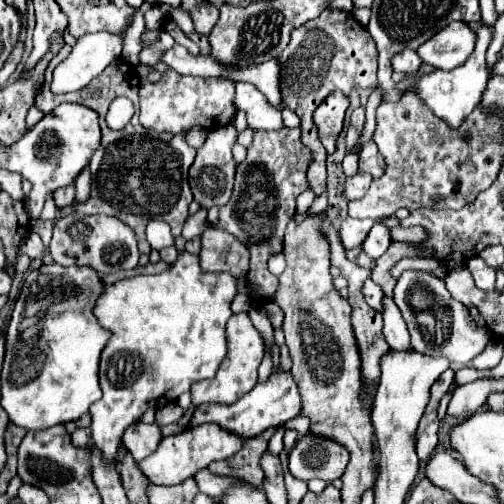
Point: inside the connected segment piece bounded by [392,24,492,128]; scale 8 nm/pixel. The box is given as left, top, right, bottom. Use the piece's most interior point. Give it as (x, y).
(453, 95)

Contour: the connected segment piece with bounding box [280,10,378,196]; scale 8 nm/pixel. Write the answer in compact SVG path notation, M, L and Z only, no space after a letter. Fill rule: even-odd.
M328 10L318 18L302 24L292 32L290 44L280 56L282 66L282 100L284 106L294 110L302 120L302 142L312 150L312 164L308 168L310 190L322 194L326 190L326 152L320 144L312 112L322 104L326 96L334 90L350 94L358 84L362 88L376 86L376 46L372 36L364 29L350 12ZM354 68L354 72L352 72Z

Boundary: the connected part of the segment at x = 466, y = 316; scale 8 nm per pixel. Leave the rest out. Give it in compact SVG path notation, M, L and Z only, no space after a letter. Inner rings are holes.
M404 270L402 276L398 278L396 288L394 288L394 302L400 308L402 318L406 320L406 326L408 326L408 332L410 332L410 338L412 338L412 348L416 348L418 352L424 352L424 354L442 354L442 356L446 356L454 370L460 370L460 368L468 366L470 360L476 354L480 354L492 338L490 330L478 328L476 322L472 320L468 308L462 302L458 302L450 296L450 292L444 286L444 280L430 274L430 272ZM420 288L430 290L434 294L434 306L428 306L428 312L416 312L416 308L420 308L422 304L420 302L412 304L412 290L420 292ZM438 308L446 308L446 314L448 314L448 324L446 326L442 326L442 322L440 322L442 310L438 310Z

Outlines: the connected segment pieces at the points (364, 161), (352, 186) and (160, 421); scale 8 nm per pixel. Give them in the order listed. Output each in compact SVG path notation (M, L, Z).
M368 142L362 146L360 152L360 172L368 172L374 178L380 178L384 174L384 158L378 154L378 148L374 142Z
M356 174L352 178L346 180L346 188L344 188L344 196L346 200L358 200L368 192L368 186L372 182L372 176L368 174Z
M174 402L174 404L166 404L164 408L160 408L156 412L156 424L158 426L166 426L166 424L172 424L172 422L178 422L182 418L182 408Z

